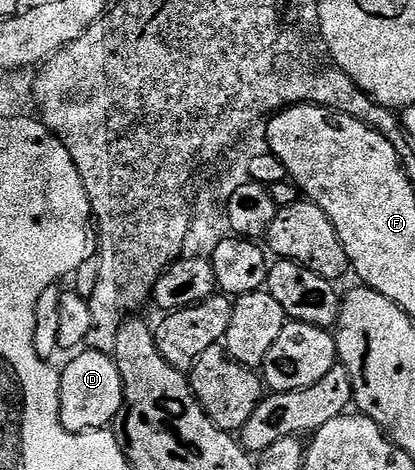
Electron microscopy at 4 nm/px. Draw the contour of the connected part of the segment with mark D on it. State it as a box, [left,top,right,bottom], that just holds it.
[60,350,125,434]

